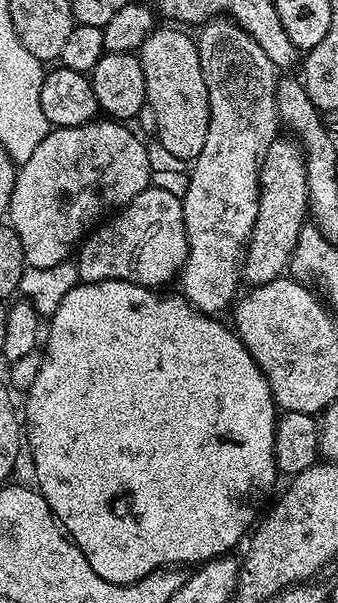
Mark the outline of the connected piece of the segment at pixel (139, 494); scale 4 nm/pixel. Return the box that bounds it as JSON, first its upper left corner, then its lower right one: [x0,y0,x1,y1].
[25,281,277,585]

